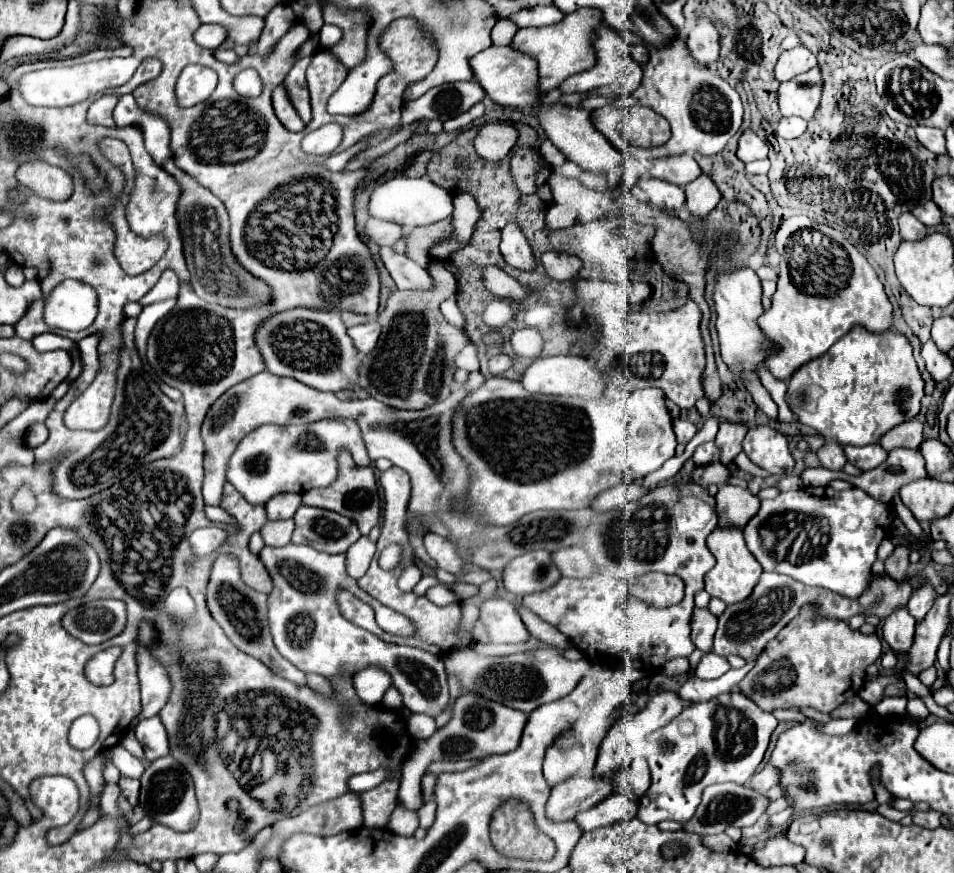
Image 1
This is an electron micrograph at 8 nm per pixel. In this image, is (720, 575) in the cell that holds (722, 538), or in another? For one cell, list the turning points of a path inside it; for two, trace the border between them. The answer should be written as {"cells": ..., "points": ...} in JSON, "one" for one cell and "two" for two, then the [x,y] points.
{"cells":"one","points":[[723,559]]}

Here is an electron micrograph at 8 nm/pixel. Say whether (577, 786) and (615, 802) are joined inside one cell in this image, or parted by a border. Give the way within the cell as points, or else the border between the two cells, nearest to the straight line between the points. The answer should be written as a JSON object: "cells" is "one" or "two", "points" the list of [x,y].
{"cells":"two","points":[[575,820],[578,813],[594,807],[594,805],[600,803],[602,799],[608,797],[616,789]]}

